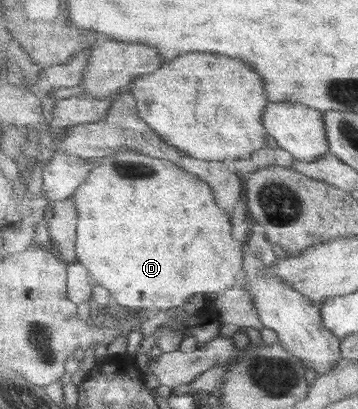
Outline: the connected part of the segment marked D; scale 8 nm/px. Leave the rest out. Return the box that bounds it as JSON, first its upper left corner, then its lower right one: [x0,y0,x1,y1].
[71,148,244,316]

